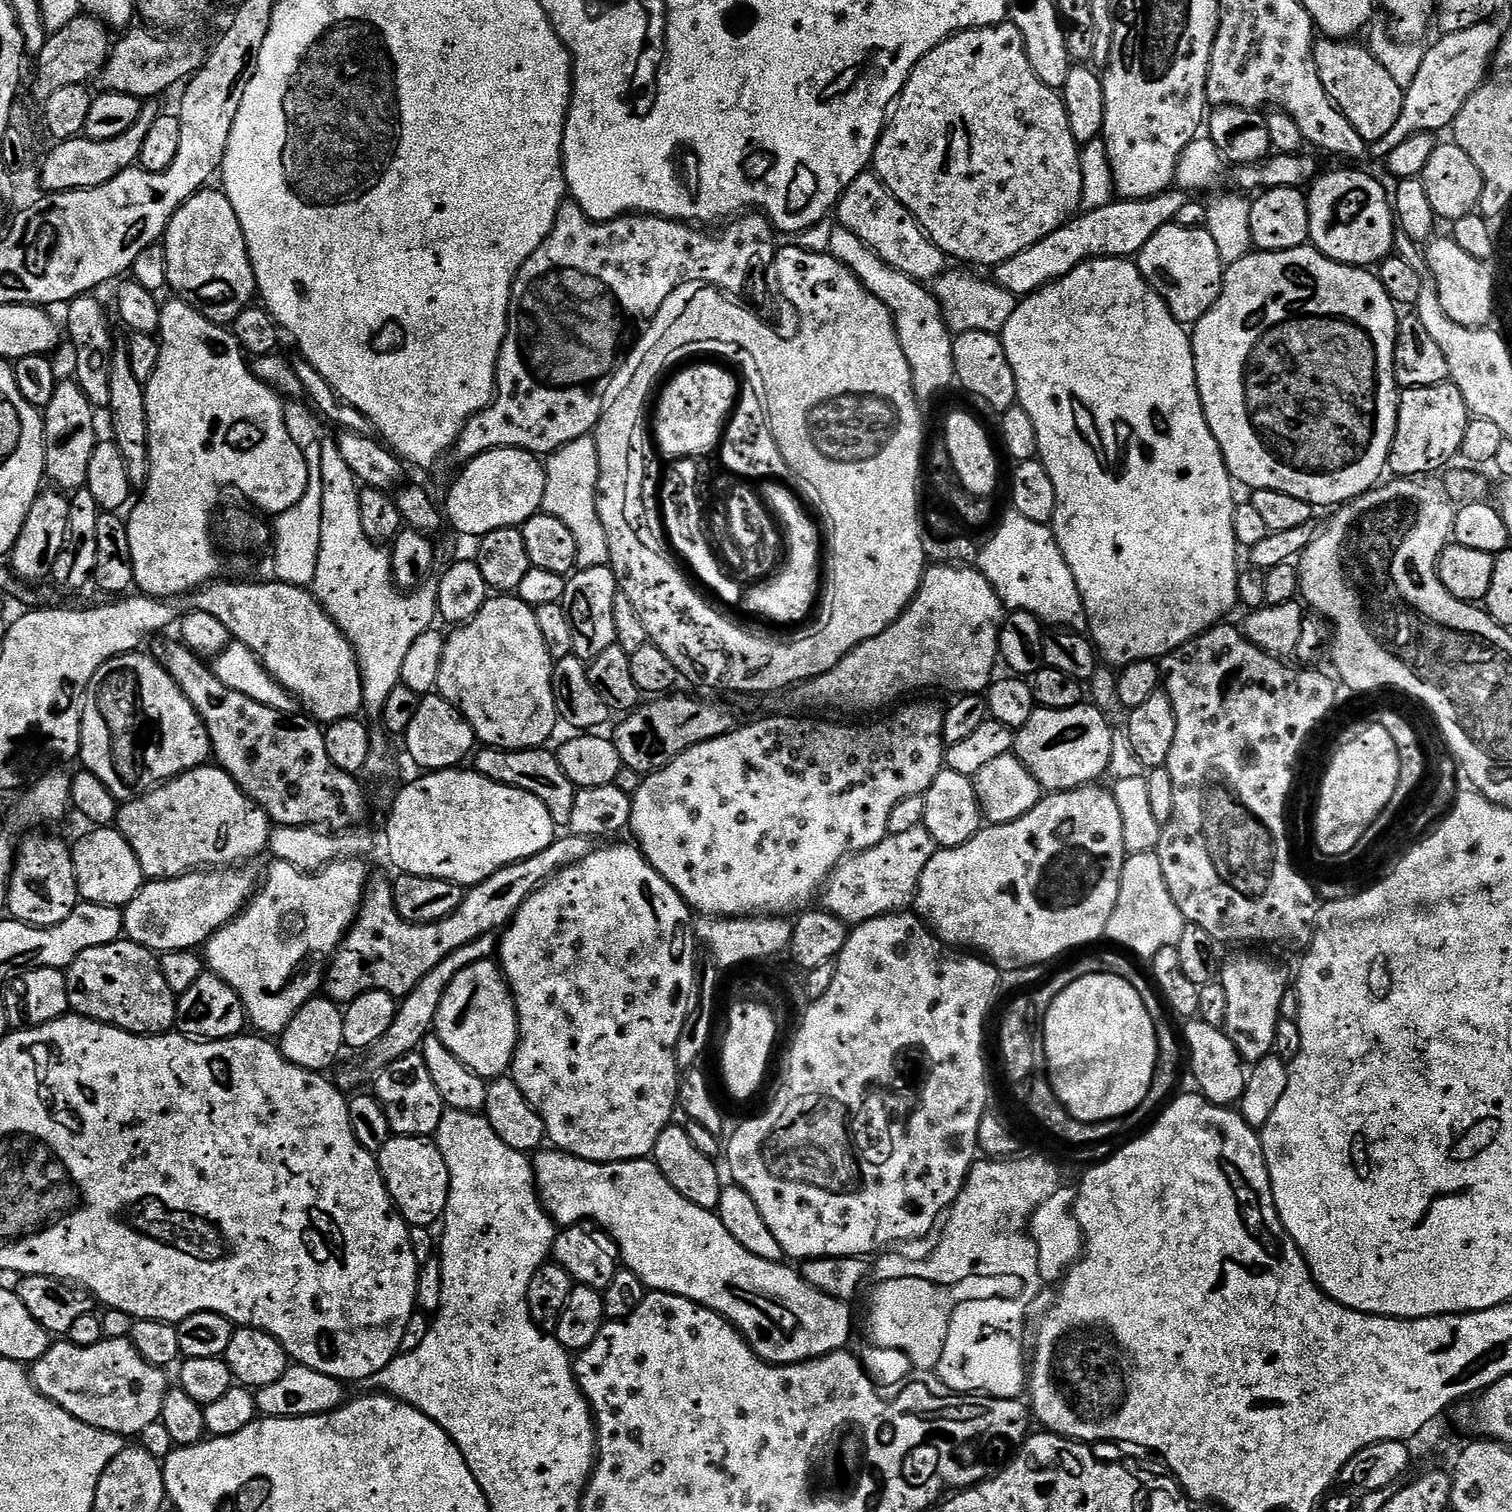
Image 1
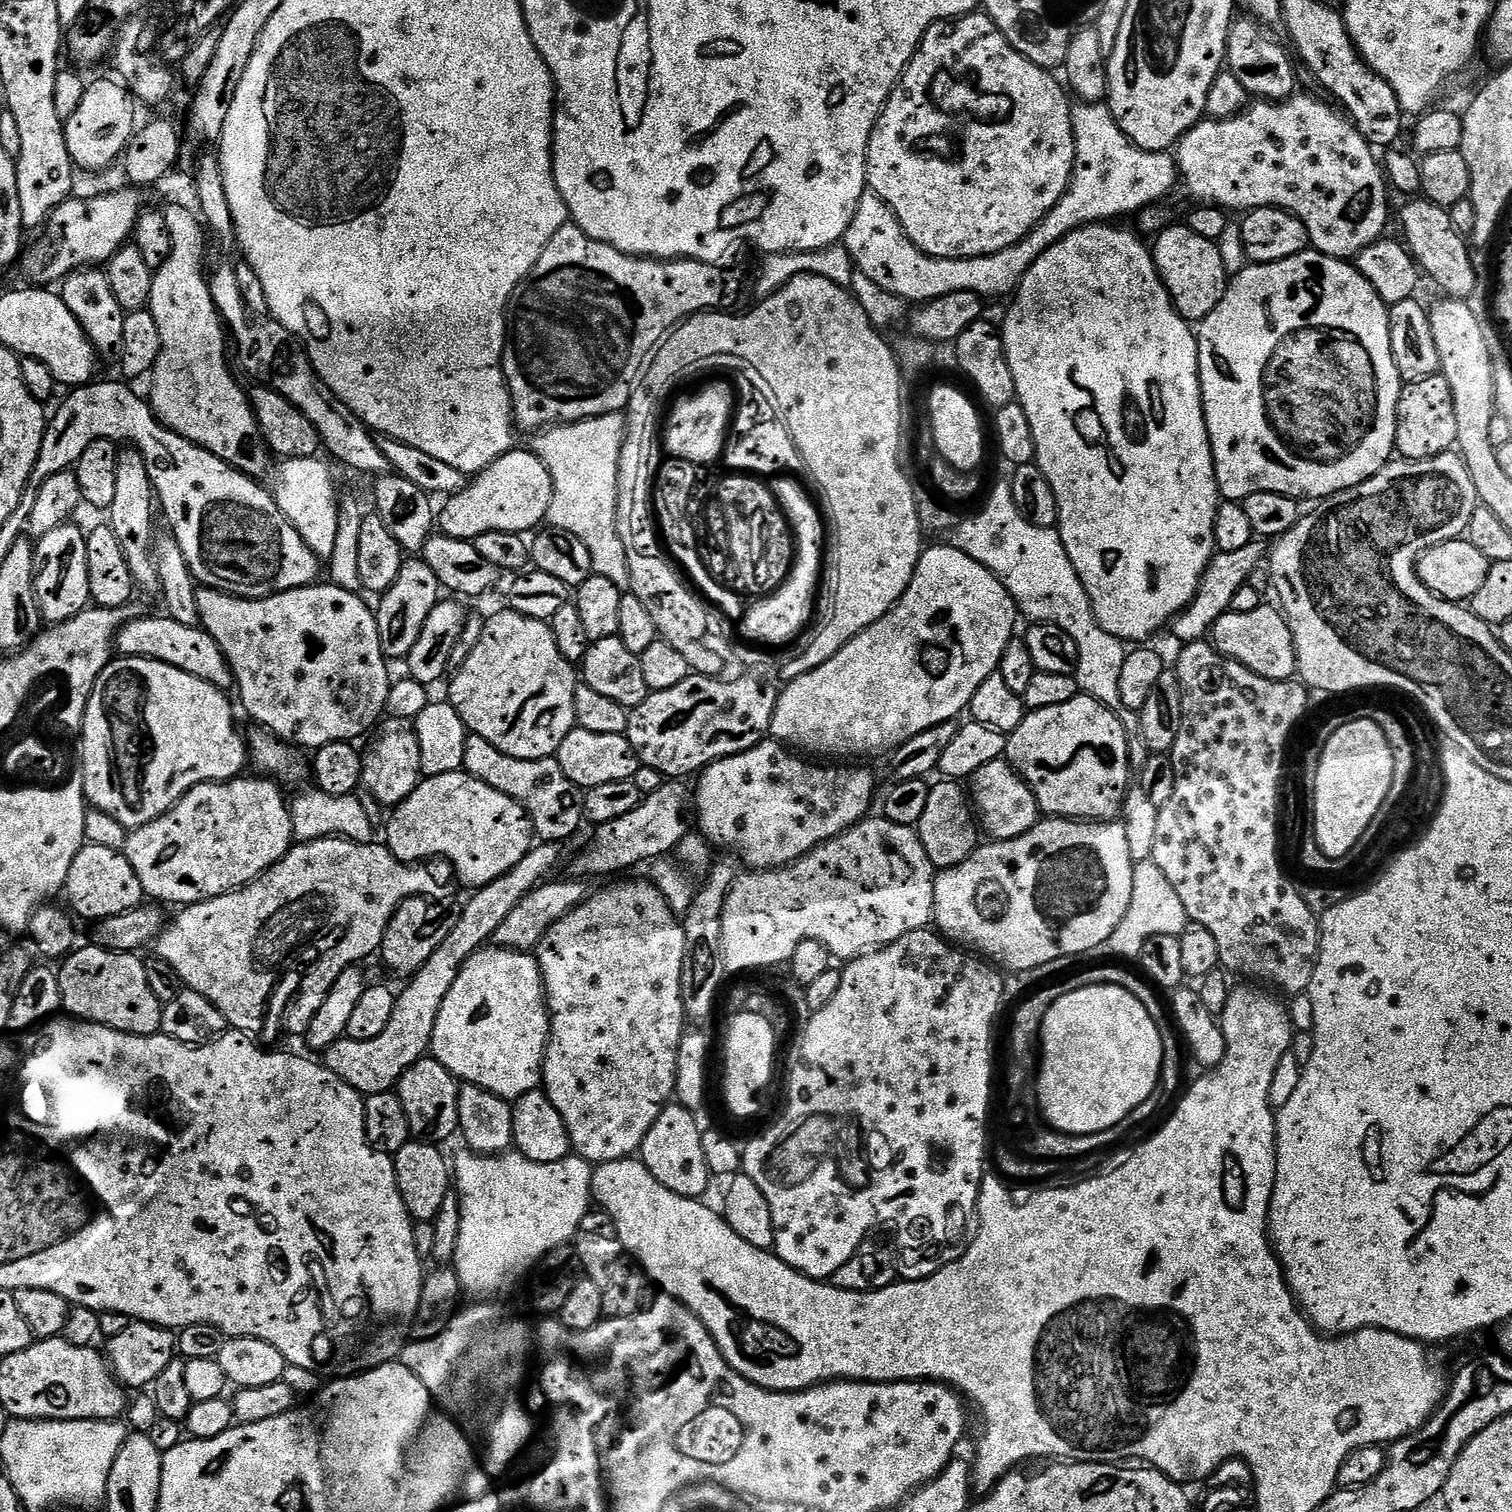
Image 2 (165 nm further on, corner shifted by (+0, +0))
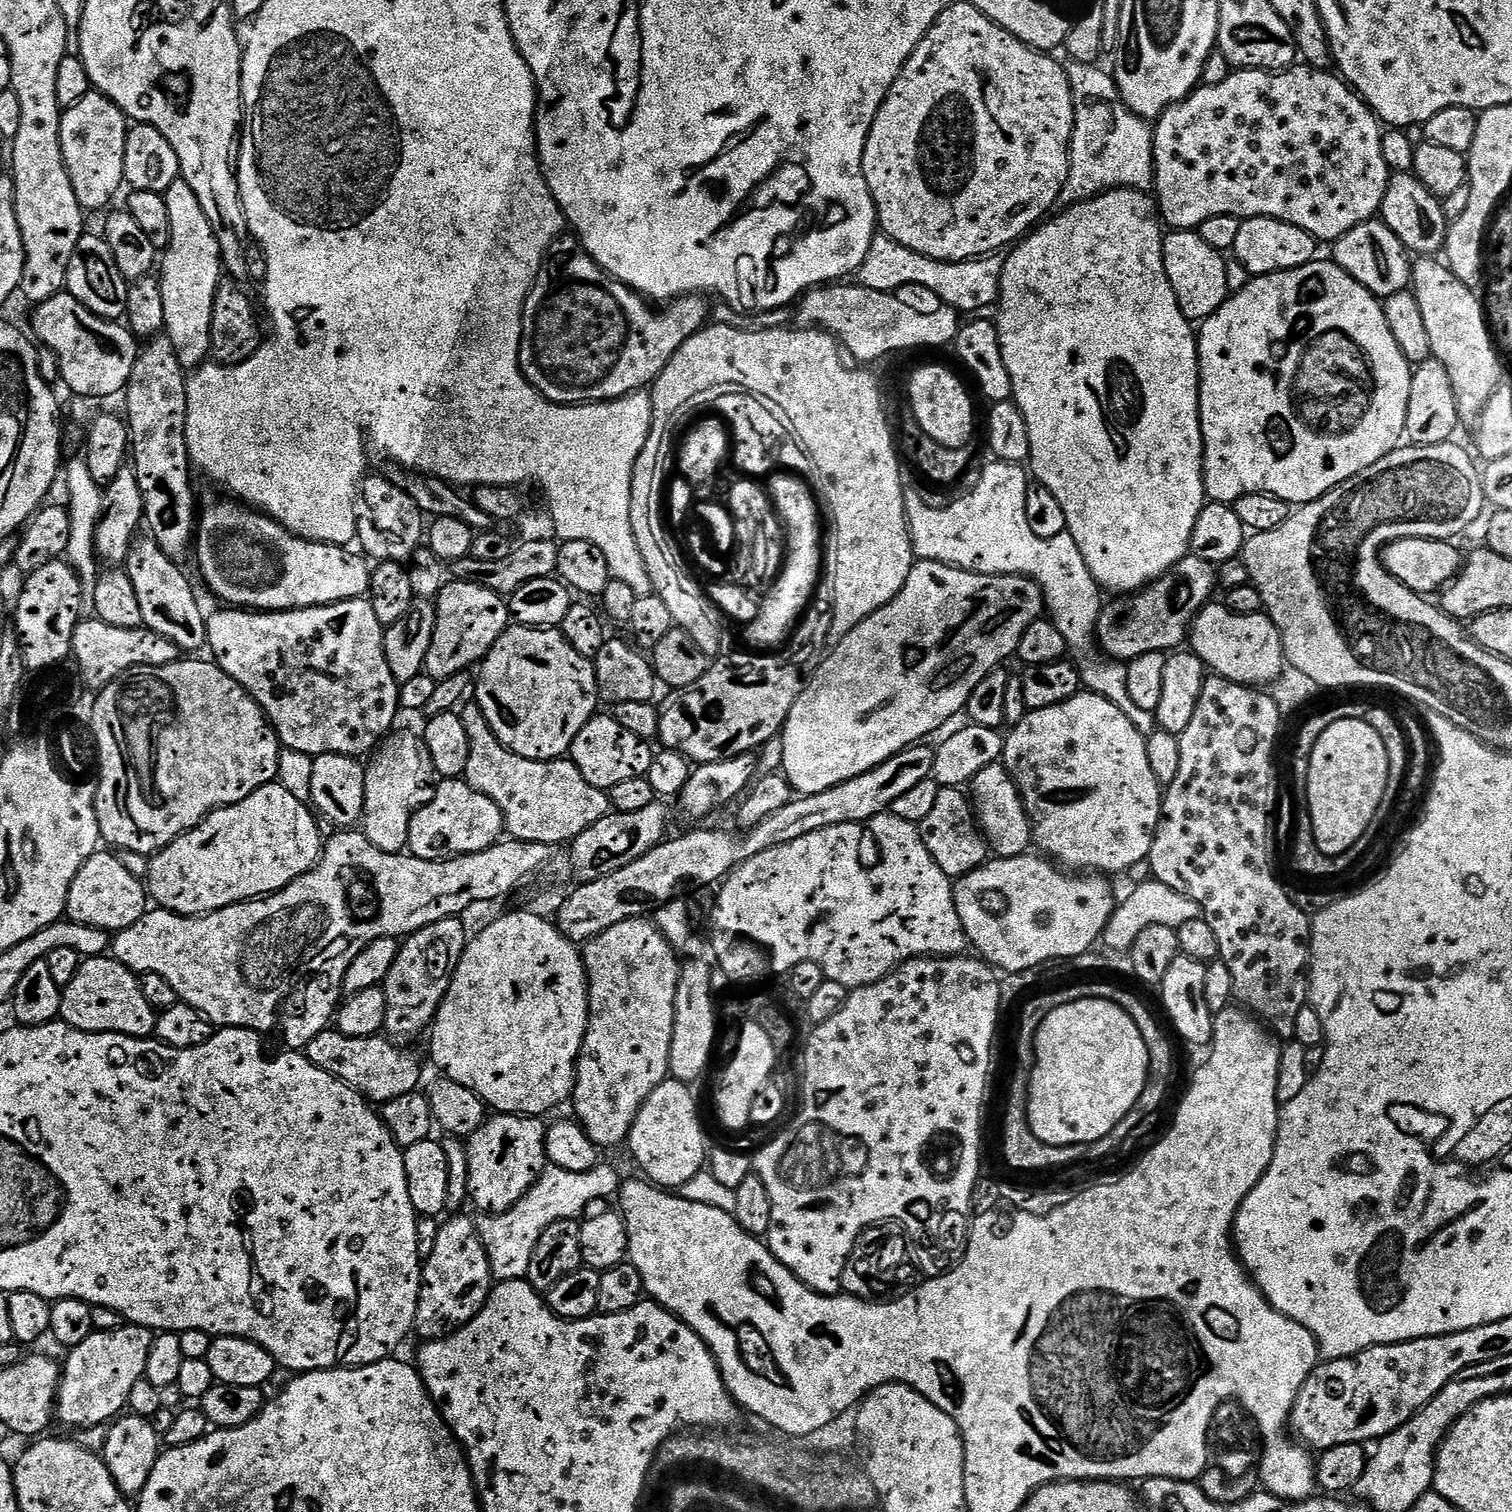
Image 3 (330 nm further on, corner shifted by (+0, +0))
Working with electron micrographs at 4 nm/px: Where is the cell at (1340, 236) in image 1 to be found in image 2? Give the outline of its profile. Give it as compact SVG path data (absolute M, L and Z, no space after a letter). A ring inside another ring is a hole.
M1293 94L1287 100L1279 102L1257 99L1255 102L1249 103L1248 107L1243 112L1239 112L1237 116L1228 116L1224 120L1205 118L1200 123L1195 124L1181 138L1179 144L1174 149L1179 179L1182 181L1182 184L1184 180L1189 194L1196 199L1196 202L1203 202L1208 206L1215 205L1217 208L1231 210L1233 213L1235 213L1234 211L1240 212L1239 214L1247 214L1253 208L1281 208L1291 212L1306 226L1308 243L1315 251L1327 256L1334 256L1337 260L1355 258L1363 248L1370 246L1385 235L1384 227L1388 224L1388 192L1390 193L1390 185L1386 179L1386 173L1372 145L1368 143L1366 138L1362 138L1362 134L1356 129L1356 125L1352 123L1351 119L1339 107L1333 106L1331 103L1328 103L1329 105L1323 104L1316 96L1300 95Z

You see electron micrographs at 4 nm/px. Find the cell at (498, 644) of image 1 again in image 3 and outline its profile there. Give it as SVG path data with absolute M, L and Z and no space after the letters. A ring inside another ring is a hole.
M509 626L509 628L500 635L498 642L494 642L494 646L485 654L482 663L479 665L478 671L480 671L480 676L478 672L474 680L474 703L482 710L486 722L490 726L490 730L494 730L498 742L502 742L502 746L506 746L511 752L518 754L522 758L530 758L531 760L561 759L561 757L571 749L574 738L578 734L578 730L582 730L582 726L586 726L586 722L597 715L598 708L596 708L596 704L598 705L598 693L596 690L595 663L586 658L582 658L582 654L578 654L578 650L574 650L574 646L570 646L570 642L566 642L564 635L555 628Z

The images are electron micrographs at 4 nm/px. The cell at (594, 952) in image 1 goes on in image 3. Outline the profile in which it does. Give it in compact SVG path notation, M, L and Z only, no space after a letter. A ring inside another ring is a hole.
M648 918L627 920L626 922L618 922L618 926L610 926L610 930L598 934L593 940L589 940L587 944L583 945L582 955L584 957L584 967L588 970L588 991L590 993L588 1001L588 1033L580 1051L580 1061L576 1064L576 1089L572 1091L570 1104L571 1107L576 1107L574 1116L579 1124L584 1127L584 1133L594 1141L597 1148L607 1150L607 1148L616 1148L619 1144L621 1147L627 1141L628 1135L631 1134L634 1126L634 1118L638 1118L638 1110L642 1110L646 1098L650 1098L652 1091L663 1080L669 1079L670 1042L674 1038L674 998L678 990L678 978L680 977L682 960L677 949L663 936L657 924Z

